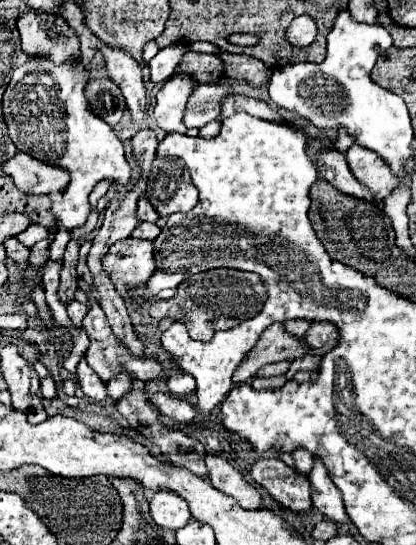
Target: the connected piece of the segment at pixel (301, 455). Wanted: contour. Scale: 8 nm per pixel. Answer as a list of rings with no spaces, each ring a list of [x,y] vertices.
[[[299,447],[299,451],[293,451],[291,455],[293,455],[293,459],[295,459],[297,471],[303,473],[303,475],[307,475],[307,473],[311,471],[311,463],[313,463],[311,457],[313,457],[313,455],[311,455],[309,451],[303,451],[303,447]]]

